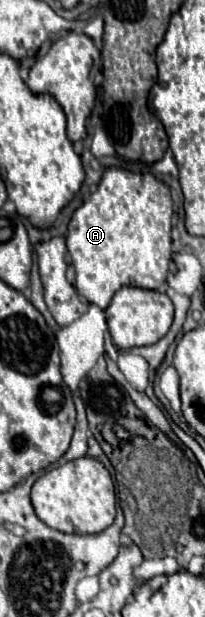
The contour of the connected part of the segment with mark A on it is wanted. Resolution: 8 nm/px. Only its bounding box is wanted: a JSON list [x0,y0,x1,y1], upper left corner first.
[67,168,173,310]

